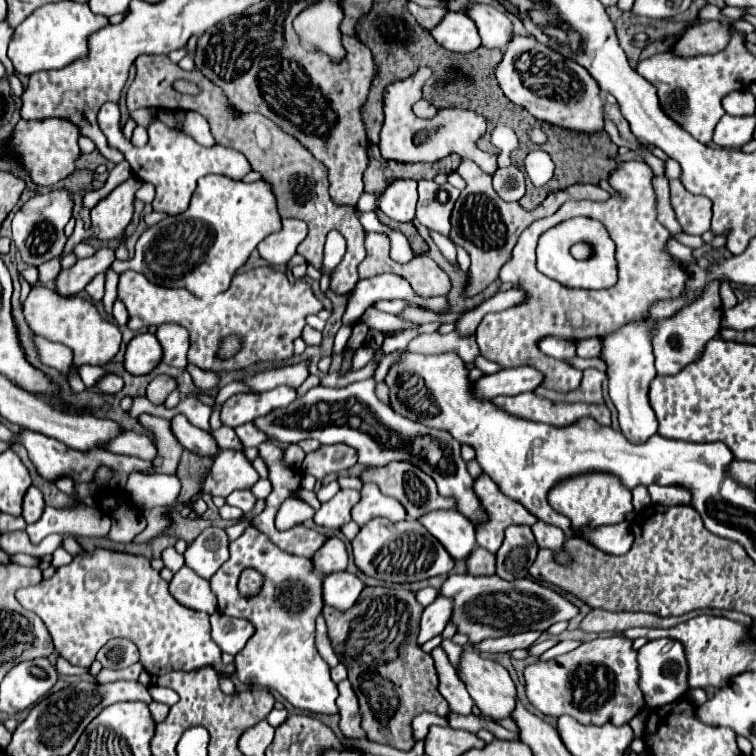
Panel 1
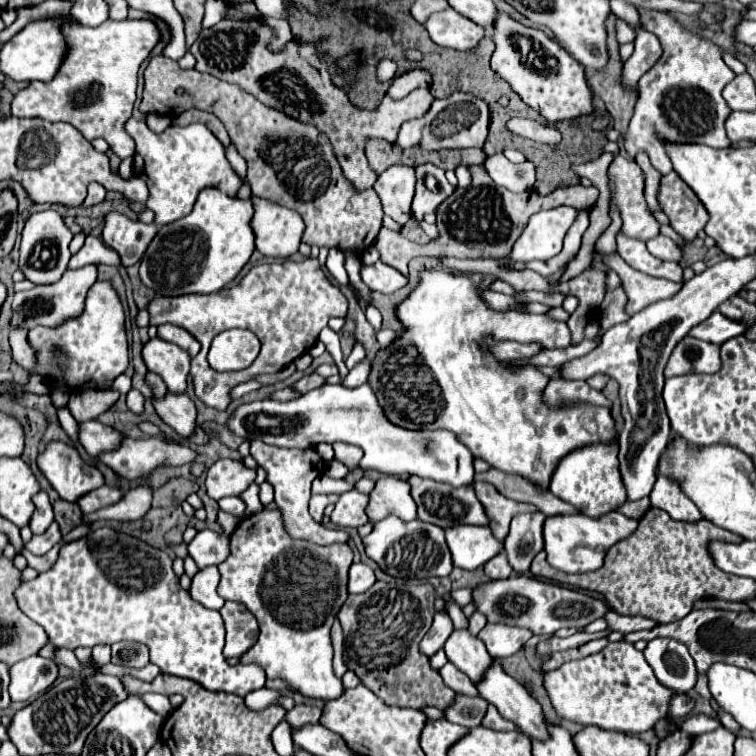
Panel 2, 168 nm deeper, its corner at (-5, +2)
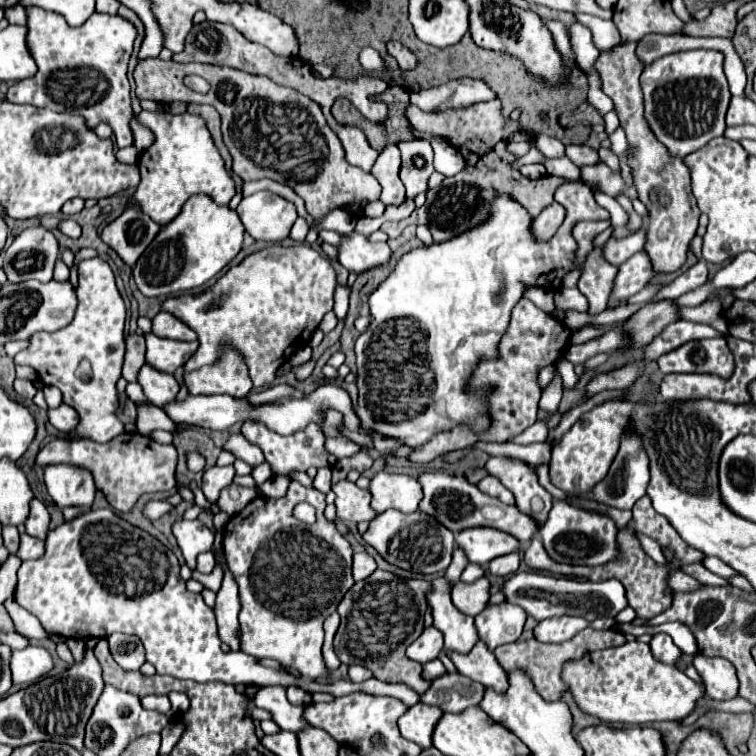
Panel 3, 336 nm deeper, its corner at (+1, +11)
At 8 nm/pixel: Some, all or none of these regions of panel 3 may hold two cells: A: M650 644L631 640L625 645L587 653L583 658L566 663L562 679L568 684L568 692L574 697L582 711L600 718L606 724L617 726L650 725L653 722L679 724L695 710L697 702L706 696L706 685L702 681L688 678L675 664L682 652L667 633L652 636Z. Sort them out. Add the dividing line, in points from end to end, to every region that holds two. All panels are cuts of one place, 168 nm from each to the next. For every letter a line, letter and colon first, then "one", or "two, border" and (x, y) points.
A: two, border (650, 644), (651, 653), (657, 659), (674, 665)

